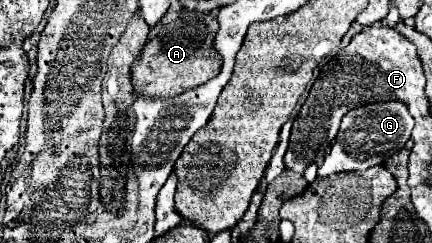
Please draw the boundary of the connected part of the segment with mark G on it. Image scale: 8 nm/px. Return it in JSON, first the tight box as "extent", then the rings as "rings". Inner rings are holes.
{"extent":[319,102,415,176],"rings":[[[375,102],[349,110],[341,120],[335,144],[325,154],[323,164],[319,166],[319,176],[331,176],[337,172],[363,172],[371,166],[385,164],[389,156],[393,156],[395,152],[399,152],[399,148],[405,146],[411,136],[413,124],[415,122],[403,102]],[[363,126],[369,128],[363,130]]]}

